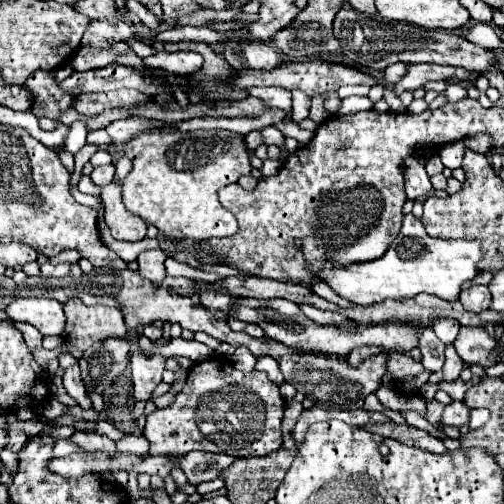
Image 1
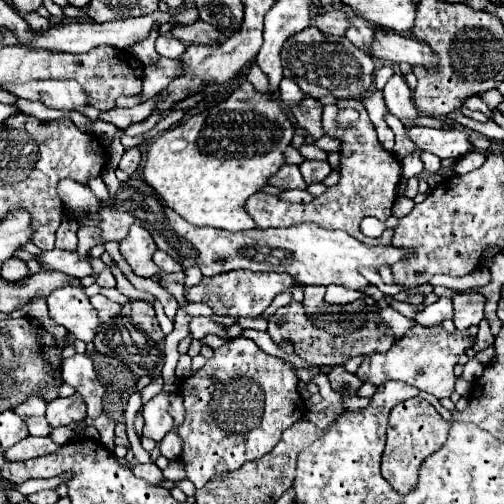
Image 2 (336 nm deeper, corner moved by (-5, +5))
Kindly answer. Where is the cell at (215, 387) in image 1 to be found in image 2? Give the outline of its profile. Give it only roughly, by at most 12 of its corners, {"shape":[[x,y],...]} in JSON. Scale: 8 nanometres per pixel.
{"shape":[[245,336],[183,380],[195,488],[305,416],[297,370]]}

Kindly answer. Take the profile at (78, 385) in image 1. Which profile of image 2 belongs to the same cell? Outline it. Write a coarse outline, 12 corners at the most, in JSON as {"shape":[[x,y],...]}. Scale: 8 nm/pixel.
{"shape":[[87,354],[65,358],[61,374],[87,404],[87,416],[103,410],[103,386]]}

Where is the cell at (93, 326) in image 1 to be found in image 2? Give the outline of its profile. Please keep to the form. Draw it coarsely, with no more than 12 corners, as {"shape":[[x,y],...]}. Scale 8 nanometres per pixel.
{"shape":[[101,294],[91,296],[99,320],[107,322],[117,316],[121,304]]}

